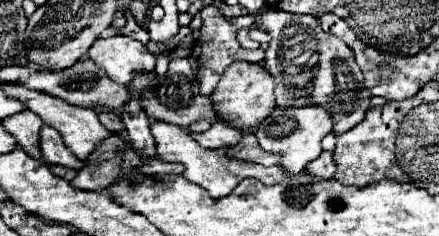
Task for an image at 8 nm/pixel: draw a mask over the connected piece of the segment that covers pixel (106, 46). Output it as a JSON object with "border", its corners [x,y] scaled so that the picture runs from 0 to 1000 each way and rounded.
{"border":[[[296,157],[219,165],[200,216],[205,250],[228,275],[251,335],[292,360],[310,309],[351,309],[355,242]]]}

